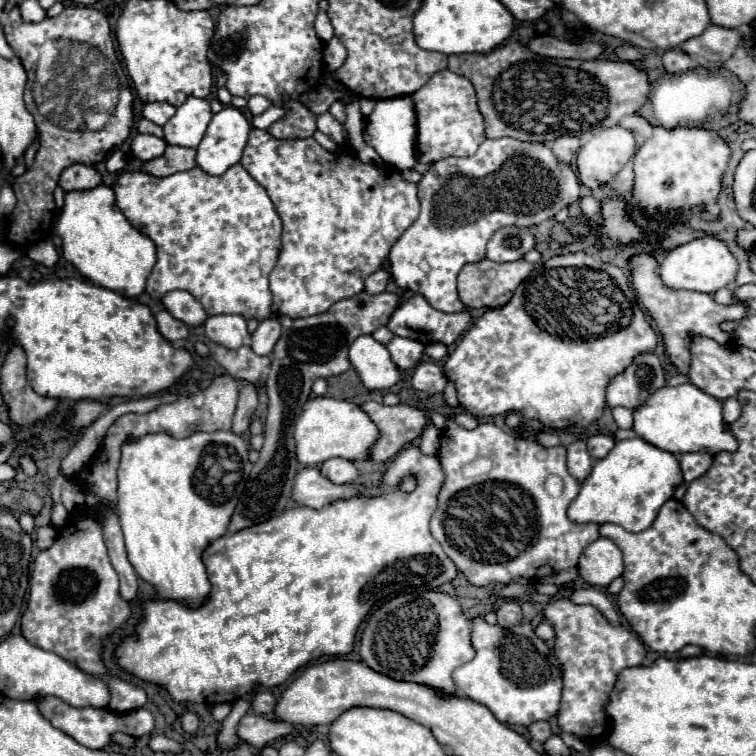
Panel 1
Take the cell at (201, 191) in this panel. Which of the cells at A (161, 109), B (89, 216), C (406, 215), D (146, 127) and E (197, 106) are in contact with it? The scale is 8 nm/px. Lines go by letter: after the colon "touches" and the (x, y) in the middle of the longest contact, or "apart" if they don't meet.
A: apart
B: touches (141, 233)
C: touches (280, 230)
D: apart
E: apart

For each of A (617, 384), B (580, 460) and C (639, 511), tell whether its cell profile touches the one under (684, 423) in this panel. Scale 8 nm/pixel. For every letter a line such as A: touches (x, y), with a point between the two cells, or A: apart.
A: touches (647, 397)
B: apart
C: touches (657, 447)

